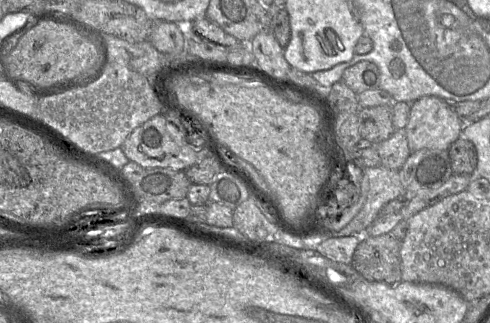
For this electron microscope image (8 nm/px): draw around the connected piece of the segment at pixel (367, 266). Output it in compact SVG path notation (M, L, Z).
M390 233L363 235L356 247L351 266L368 281L398 284L401 280L400 245Z

